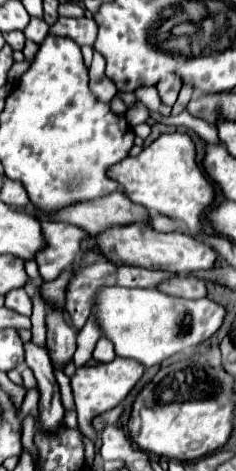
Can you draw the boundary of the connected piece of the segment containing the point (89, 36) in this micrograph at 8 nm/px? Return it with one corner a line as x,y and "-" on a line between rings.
61,17
61,23
55,23
49,29
49,33
57,37
69,37
79,45
93,45
97,37
97,25
91,17
81,17
81,19

